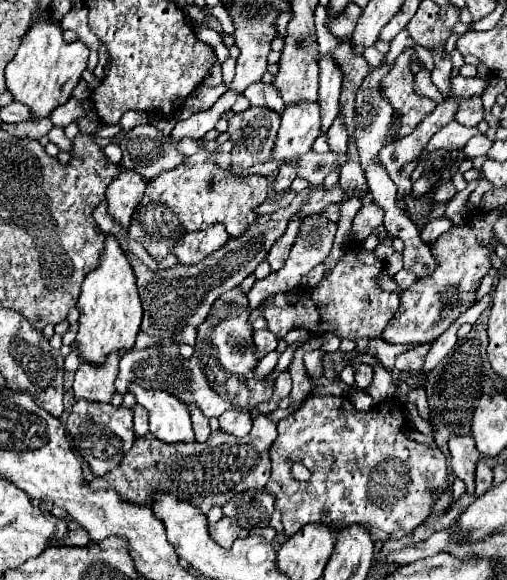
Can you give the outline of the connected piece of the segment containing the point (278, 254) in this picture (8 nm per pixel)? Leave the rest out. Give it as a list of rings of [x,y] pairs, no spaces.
[[[302,219],[292,221],[292,223],[288,225],[286,233],[284,233],[284,235],[274,243],[274,247],[270,249],[270,253],[268,253],[268,263],[270,263],[272,273],[276,273],[276,271],[284,265],[284,261],[286,261],[286,257],[288,257],[288,253],[290,253],[290,247],[292,247],[294,239],[298,237],[300,223],[302,223]]]

